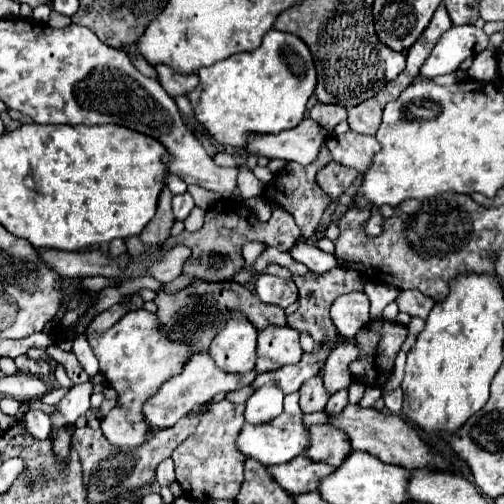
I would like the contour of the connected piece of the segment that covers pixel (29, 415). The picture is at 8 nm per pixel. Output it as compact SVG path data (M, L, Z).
M28 410L22 418L26 432L36 438L36 440L44 440L50 438L50 416L44 414L42 410Z

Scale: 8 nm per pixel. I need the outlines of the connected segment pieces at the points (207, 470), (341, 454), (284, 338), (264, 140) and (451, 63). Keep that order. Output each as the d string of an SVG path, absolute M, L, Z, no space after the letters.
M220 400L200 418L194 434L174 450L176 480L184 494L198 502L234 500L244 482L244 456L236 448L236 438L244 426L244 406Z
M316 424L310 426L310 450L306 452L308 458L314 462L326 462L330 466L340 466L348 454L352 454L352 444L348 442L348 436L338 430L332 424Z
M268 326L258 332L255 370L258 374L278 370L280 366L299 362L303 353L299 332L286 326Z
M306 118L300 122L300 126L292 130L282 130L280 134L266 134L258 138L252 136L248 152L266 158L282 158L286 162L298 162L306 166L316 160L326 140L328 136L322 134L322 126Z
M452 26L436 42L430 58L420 70L422 78L434 78L458 70L460 62L468 56L476 56L488 46L488 36L476 26Z

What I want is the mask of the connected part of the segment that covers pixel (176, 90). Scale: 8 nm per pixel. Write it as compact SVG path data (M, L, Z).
M154 66L154 70L158 72L158 82L162 84L162 88L174 98L174 96L182 96L188 94L190 90L194 90L198 86L198 76L196 74L180 74L176 70L172 70L170 66Z

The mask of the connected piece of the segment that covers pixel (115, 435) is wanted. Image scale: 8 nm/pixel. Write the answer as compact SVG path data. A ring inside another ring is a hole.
M144 308L128 312L112 328L102 332L90 332L86 334L86 338L94 354L98 356L102 376L106 378L110 388L114 388L118 394L114 410L102 420L102 432L114 446L140 446L148 434L148 424L144 422L142 414L144 402L152 394L156 394L156 390L168 378L180 374L184 362L188 362L188 356L194 354L192 344L184 340L176 342L164 336L156 322L156 314Z

